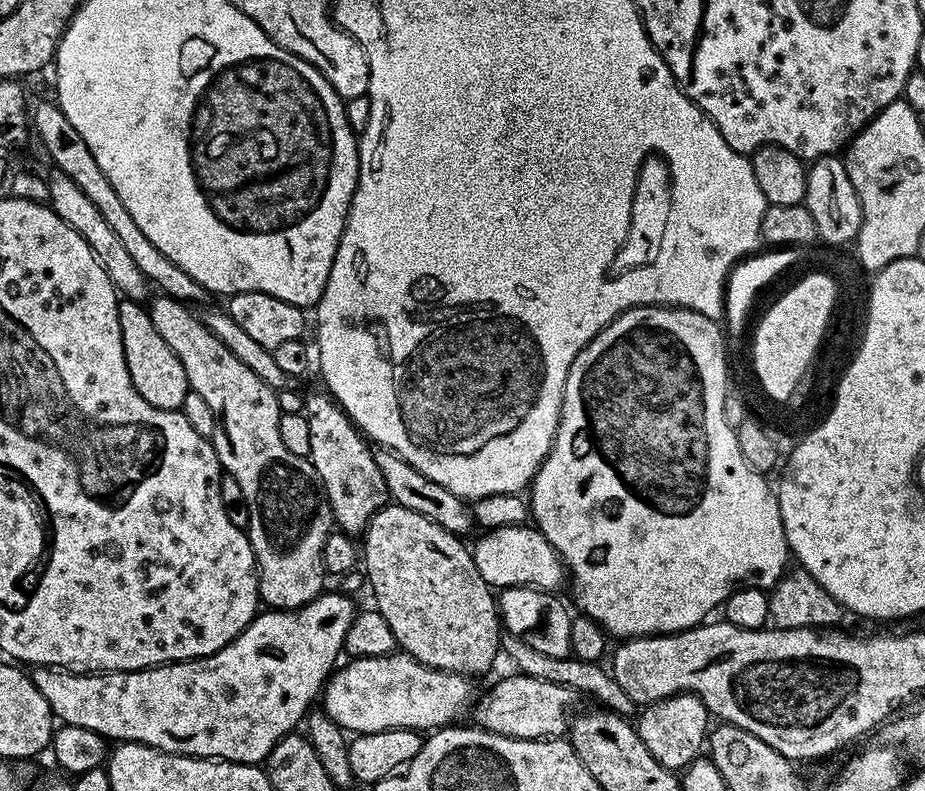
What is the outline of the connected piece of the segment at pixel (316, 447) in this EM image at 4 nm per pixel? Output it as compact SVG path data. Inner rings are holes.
M309 395L304 402L303 415L308 417L310 426L310 463L322 495L328 501L335 527L356 538L367 529L377 510L385 507L390 499L386 482L372 457L369 441L331 395L323 395Z

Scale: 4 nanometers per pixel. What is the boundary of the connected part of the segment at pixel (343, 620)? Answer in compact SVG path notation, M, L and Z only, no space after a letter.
M328 592L311 600L304 607L295 610L264 610L253 618L230 643L222 650L218 650L212 656L199 656L196 660L177 660L174 664L160 664L156 668L143 668L137 672L94 672L85 674L83 672L70 672L62 668L50 668L47 666L36 666L31 669L30 675L34 686L46 698L46 702L52 707L52 715L57 721L73 724L74 726L86 726L86 730L94 730L102 734L112 742L127 742L130 744L144 744L147 748L156 748L160 752L170 752L173 756L199 756L201 758L215 758L217 760L229 760L232 764L254 764L263 765L274 746L283 736L293 735L296 728L301 727L302 721L307 717L312 704L317 703L322 689L337 663L336 655L341 655L344 647L344 635L352 625L352 618L356 615L357 605L352 605L348 596L340 592Z

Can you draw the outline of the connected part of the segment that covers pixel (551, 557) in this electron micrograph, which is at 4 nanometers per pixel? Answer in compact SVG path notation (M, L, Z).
M524 524L502 525L500 528L487 529L476 540L476 545L471 545L470 551L474 558L474 566L478 566L478 574L493 589L518 588L521 586L531 586L543 588L545 590L556 590L560 584L560 575L565 575L566 568L555 550L546 542L546 538L537 532L535 527Z

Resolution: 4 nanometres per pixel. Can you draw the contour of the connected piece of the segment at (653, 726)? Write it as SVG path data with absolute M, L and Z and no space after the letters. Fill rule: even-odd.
M681 694L655 700L639 713L639 720L640 724L635 725L635 730L646 750L650 750L656 761L671 772L679 773L705 751L706 737L710 732L710 713L708 707L697 696Z

